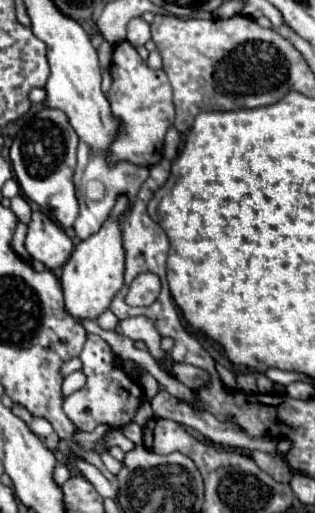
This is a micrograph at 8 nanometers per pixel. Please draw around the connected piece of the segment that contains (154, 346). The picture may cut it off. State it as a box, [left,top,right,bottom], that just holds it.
[117,317,173,371]

